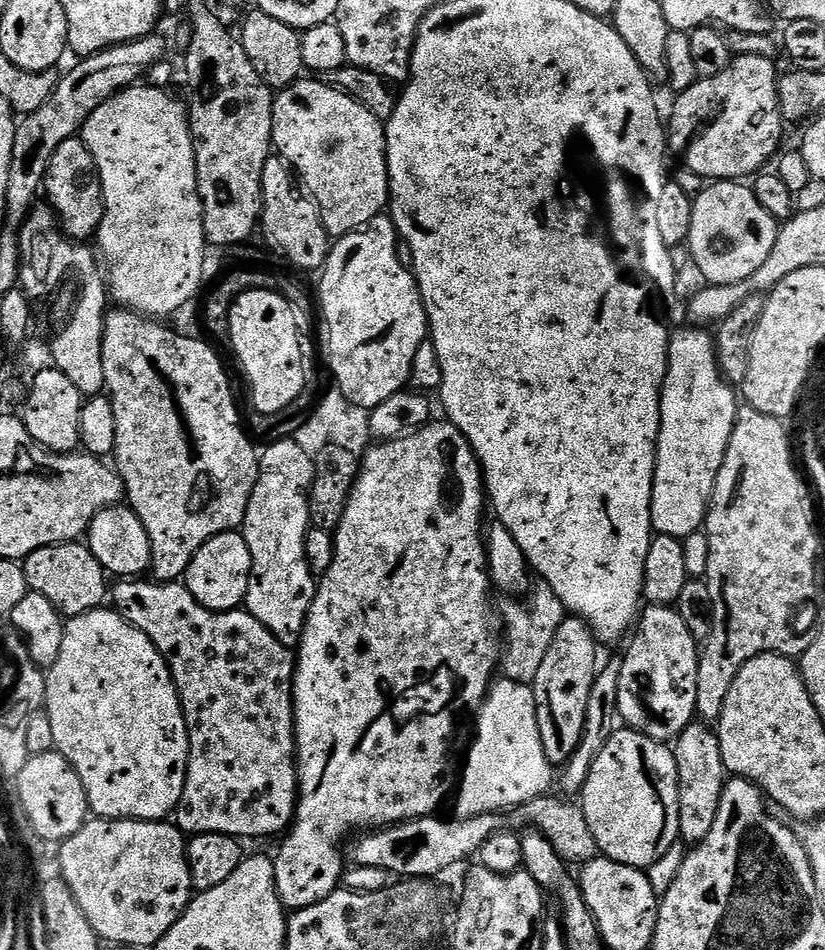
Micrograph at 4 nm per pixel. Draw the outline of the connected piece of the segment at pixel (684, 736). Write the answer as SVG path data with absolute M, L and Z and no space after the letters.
M693 722L680 732L672 749L675 754L675 766L678 770L678 806L674 824L680 827L680 836L684 840L699 842L714 824L718 802L724 793L726 769L721 760L720 739L712 733L705 723Z

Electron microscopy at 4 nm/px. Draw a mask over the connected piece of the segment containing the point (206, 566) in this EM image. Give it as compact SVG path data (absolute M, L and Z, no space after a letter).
M233 530L210 538L210 542L206 542L198 549L182 577L182 583L190 590L190 594L194 594L196 601L210 611L235 612L244 603L251 573L250 546L246 546L239 531Z

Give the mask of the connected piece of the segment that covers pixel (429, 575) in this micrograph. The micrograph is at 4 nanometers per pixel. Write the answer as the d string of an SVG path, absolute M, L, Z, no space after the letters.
M429 422L423 428L409 432L407 436L399 436L396 440L385 440L373 443L369 450L358 464L356 480L352 483L352 492L348 495L348 501L344 506L344 512L340 515L334 529L334 539L332 542L332 561L330 566L319 577L316 585L316 593L312 598L312 604L308 608L308 615L304 618L304 628L300 632L300 643L295 649L296 675L292 677L292 717L296 724L296 787L298 795L296 797L296 812L294 819L287 829L284 841L280 844L280 849L274 855L274 878L276 879L276 893L280 896L280 902L285 909L295 910L314 906L322 898L326 898L330 893L335 892L341 883L346 871L346 861L342 851L349 834L357 830L376 830L381 826L399 824L406 820L417 820L419 816L430 816L437 811L440 799L444 796L444 771L448 768L448 755L452 752L452 735L456 732L456 719L467 710L468 707L479 705L488 694L488 689L494 679L494 673L498 668L498 644L492 637L492 628L488 625L488 588L490 589L490 577L488 575L488 549L486 547L486 536L482 529L485 527L484 508L486 512L486 489L484 487L484 477L480 471L480 462L477 460L474 450L468 445L468 439L458 431L450 422L436 424Z

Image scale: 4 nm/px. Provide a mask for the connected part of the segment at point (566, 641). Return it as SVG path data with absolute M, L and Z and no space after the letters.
M575 614L569 615L558 626L542 666L531 682L542 750L546 750L546 758L553 766L562 766L580 745L586 722L586 702L590 702L590 690L598 671L596 648L598 641L588 623Z

